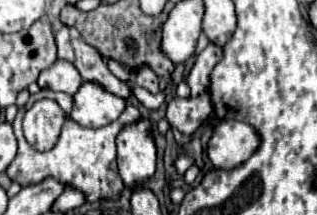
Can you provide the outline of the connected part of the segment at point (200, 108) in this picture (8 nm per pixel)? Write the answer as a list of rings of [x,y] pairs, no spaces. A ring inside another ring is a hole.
[[[209,94],[197,98],[173,98],[167,104],[167,120],[171,128],[177,128],[187,136],[191,136],[211,112],[213,108]]]

